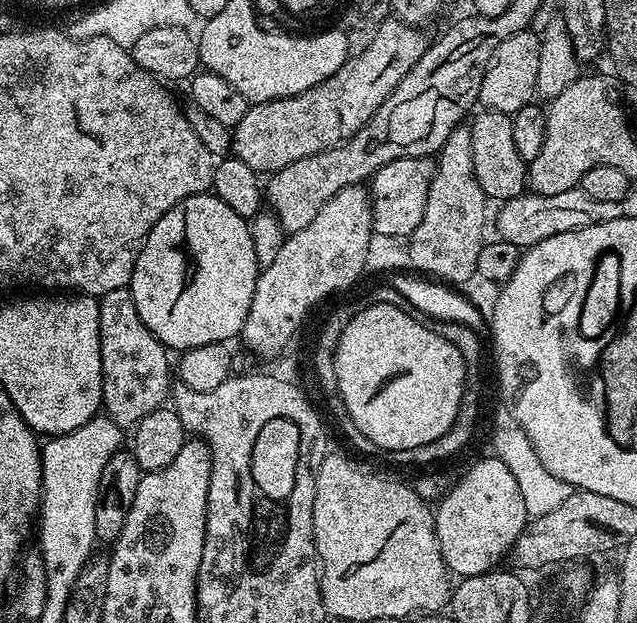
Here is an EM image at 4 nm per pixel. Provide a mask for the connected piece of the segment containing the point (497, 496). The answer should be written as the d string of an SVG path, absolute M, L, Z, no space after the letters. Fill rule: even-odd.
M495 456L474 463L460 479L457 477L452 489L435 507L434 517L444 565L460 578L497 569L530 522L513 473Z

